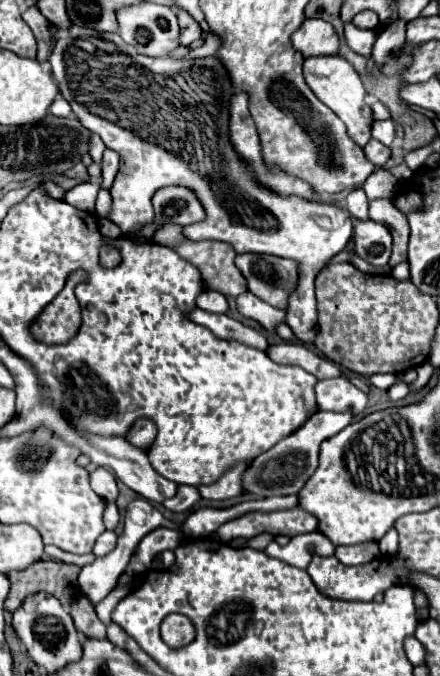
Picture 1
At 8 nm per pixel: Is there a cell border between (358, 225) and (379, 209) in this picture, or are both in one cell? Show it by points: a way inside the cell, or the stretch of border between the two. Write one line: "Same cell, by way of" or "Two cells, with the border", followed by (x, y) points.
Two cells, with the border (369, 219), (379, 222), (384, 226), (387, 226), (388, 230), (390, 230), (390, 232), (392, 233), (393, 250), (389, 264)

